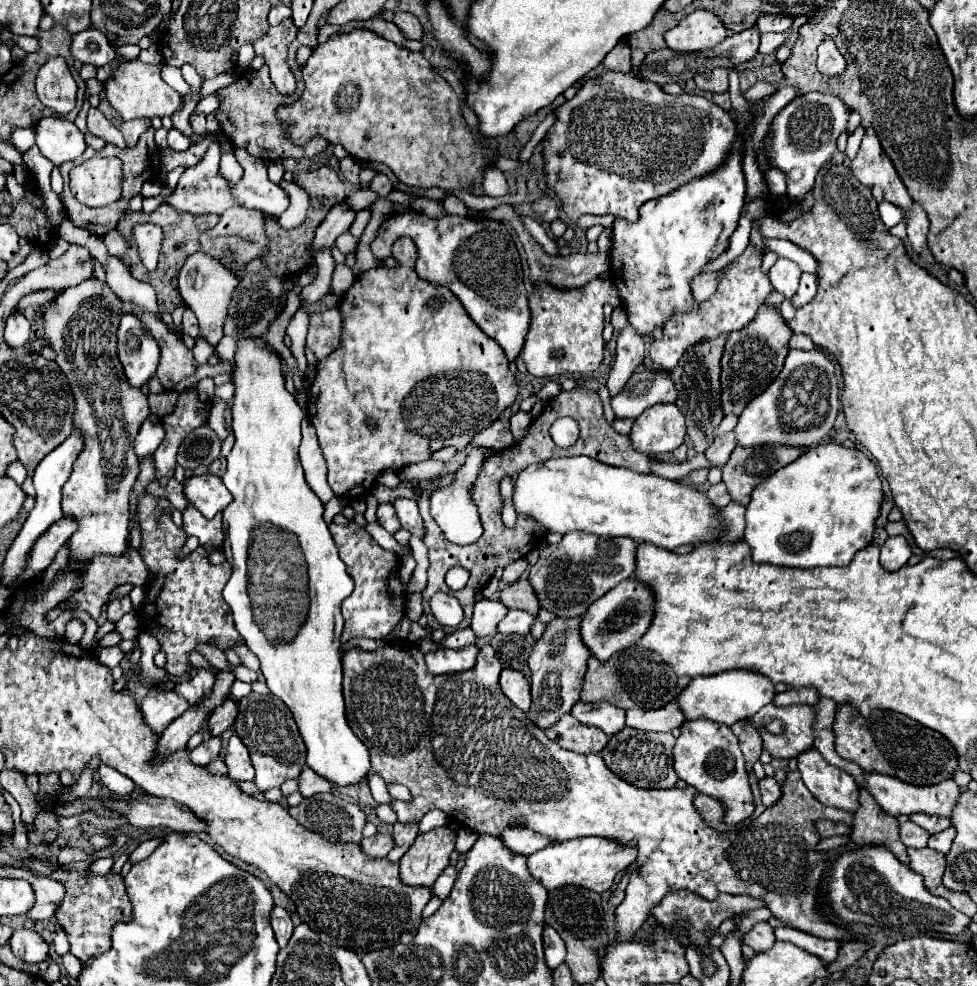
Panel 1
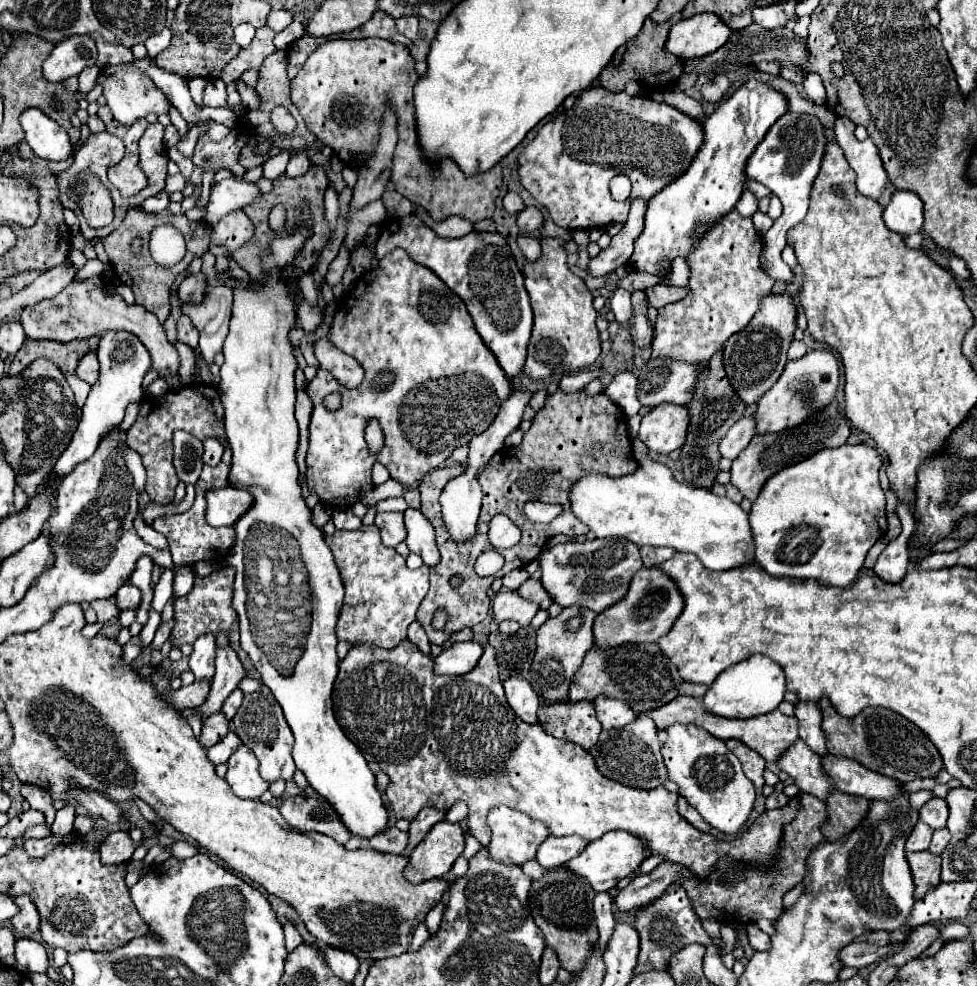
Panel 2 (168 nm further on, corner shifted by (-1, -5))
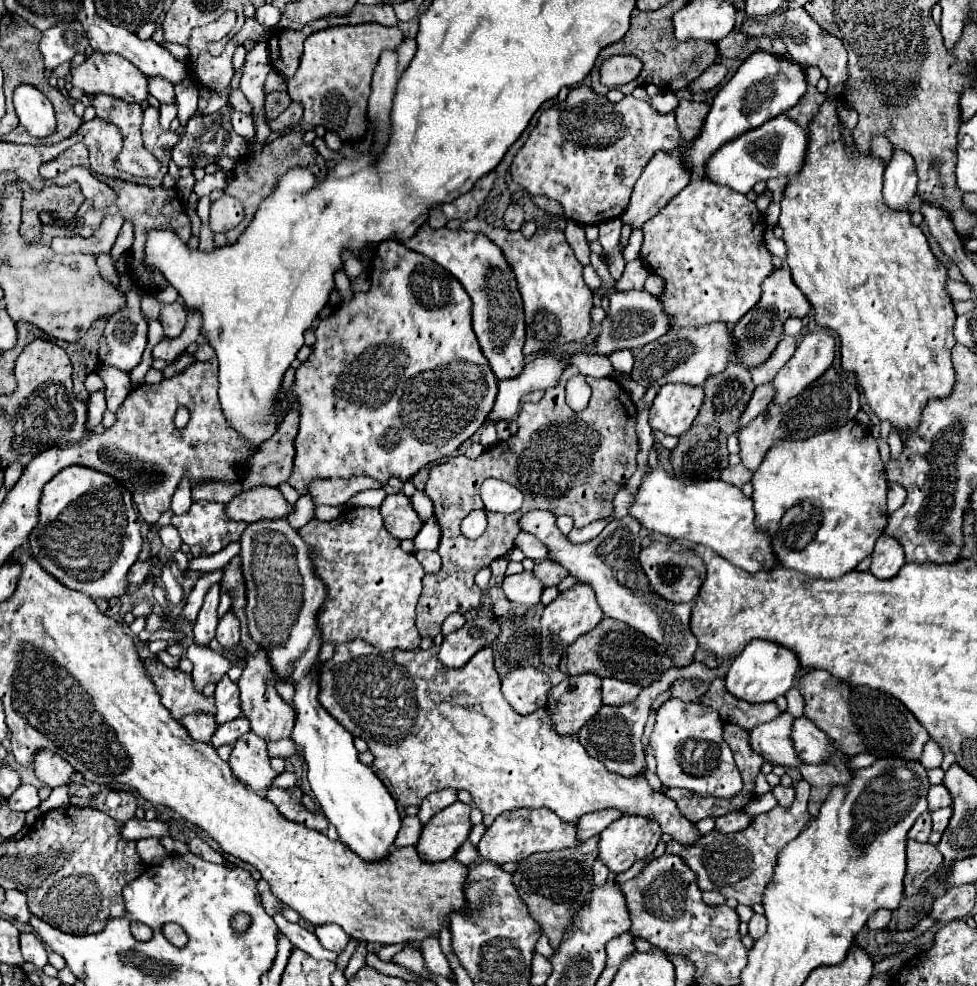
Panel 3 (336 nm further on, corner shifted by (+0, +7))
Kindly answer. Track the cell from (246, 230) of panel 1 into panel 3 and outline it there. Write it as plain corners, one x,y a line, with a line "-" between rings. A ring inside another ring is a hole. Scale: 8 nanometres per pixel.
223,195
221,199
211,203
209,209
209,227
213,233
225,233
239,225
243,219
243,205
235,201
235,197

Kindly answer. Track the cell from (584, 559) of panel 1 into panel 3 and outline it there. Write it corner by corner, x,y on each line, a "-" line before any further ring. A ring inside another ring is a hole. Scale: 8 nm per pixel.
535,509
521,515
519,527
521,531
535,535
539,541
543,541
549,547
549,559
569,569
569,573
575,575
579,583
587,583
593,587
593,591
597,593
597,601
607,617
619,619
629,627
633,627
635,631
649,637
651,641
663,645
673,665
681,665
681,667
691,665
697,649
697,639
691,633
691,625
689,625
691,605
669,603
667,599
663,601
663,597
649,587
649,581
637,559
641,551
639,547
641,523
635,517
625,515
623,519
613,519
595,539
581,545
573,545
557,529
555,519
557,517
551,511

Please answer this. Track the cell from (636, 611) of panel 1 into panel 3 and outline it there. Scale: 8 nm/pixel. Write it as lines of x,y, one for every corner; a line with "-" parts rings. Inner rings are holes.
651,541
649,547
641,549
639,561
641,561
641,567
643,567
647,579
651,581
651,587
661,597
665,597
667,601
673,601
673,603
693,603
705,581
705,573
707,573
701,557
697,557
689,549
683,549
681,545
669,543
669,541

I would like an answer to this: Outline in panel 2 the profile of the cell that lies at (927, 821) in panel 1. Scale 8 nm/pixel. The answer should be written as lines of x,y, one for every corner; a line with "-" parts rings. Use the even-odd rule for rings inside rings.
930,799
922,809
920,809
920,819
928,823
934,831
944,829
948,821
948,805
944,799

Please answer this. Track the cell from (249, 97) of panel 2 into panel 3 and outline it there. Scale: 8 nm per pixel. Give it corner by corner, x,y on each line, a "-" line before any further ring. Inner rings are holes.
261,41
257,43
251,51
247,51
245,65
243,65
243,75
241,75
241,91
253,105
253,117
255,117
255,127
257,127
257,141
263,141
269,135
269,127
265,123
265,93
263,93
263,83
267,79
267,73
271,71
269,63
269,49

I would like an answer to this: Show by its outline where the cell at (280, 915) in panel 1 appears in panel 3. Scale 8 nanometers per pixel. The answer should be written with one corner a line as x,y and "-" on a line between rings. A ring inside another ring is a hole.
279,913
273,915
273,921
277,923
277,927
279,927
281,933
287,933
287,937
291,939
291,943
293,943
297,949
309,953
309,955
315,957
315,959
337,961
337,953
325,949
325,947
319,943
319,939
317,939
311,931
307,931
305,927
301,927
301,925
297,925
297,923
289,923
289,921
287,921
283,915
279,915

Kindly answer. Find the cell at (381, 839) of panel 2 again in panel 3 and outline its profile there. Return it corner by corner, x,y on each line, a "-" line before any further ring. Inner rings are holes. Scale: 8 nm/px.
405,817
403,819
403,825
401,825
401,831
395,839
395,847
407,847
407,845
417,845
419,841
419,835
421,835
421,821
419,817

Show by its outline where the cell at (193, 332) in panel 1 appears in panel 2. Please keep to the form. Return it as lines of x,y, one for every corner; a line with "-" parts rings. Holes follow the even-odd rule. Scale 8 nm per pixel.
182,315
182,317
178,319
178,341
190,345
192,349
198,345
198,331
196,331
196,327
192,325
190,317
186,317
186,315

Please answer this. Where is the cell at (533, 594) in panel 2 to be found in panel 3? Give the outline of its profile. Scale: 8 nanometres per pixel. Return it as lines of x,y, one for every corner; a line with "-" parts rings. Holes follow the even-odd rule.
545,559
545,561
537,563
535,569
533,569
533,573
543,581
545,587
559,585
569,575
569,571
565,567
561,567
561,565
555,565
553,559

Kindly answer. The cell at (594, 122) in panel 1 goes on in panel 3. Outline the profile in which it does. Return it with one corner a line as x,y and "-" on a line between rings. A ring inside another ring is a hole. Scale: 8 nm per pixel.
577,85
569,91
569,97
565,101
541,113
537,127
531,131
527,143
515,155
509,173
511,179
523,189
527,189
531,195
545,195
549,199
557,199
563,205
567,219
579,225
599,225
603,221
619,217
625,211
635,181
639,179
653,153
659,149
671,151
675,149
675,145
679,145
679,131
673,113
669,113
667,117
659,115
651,111
645,101
635,99
633,95
627,95
619,103
609,103
607,97
593,93
591,87
-
595,141
613,145
595,147
-
619,169
623,175
615,175

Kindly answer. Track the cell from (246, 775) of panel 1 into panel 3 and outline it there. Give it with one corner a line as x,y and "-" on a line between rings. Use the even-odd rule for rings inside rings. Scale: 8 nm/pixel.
253,731
237,739
229,757
229,765
233,769
233,775
253,791
269,789
279,775
269,763
265,741

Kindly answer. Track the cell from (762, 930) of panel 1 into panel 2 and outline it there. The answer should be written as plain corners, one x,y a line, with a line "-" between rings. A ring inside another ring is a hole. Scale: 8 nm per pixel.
750,923
746,927
746,931
748,931
748,941
754,947
754,951
768,951
770,949
770,945
772,945
770,935
766,935
756,923

